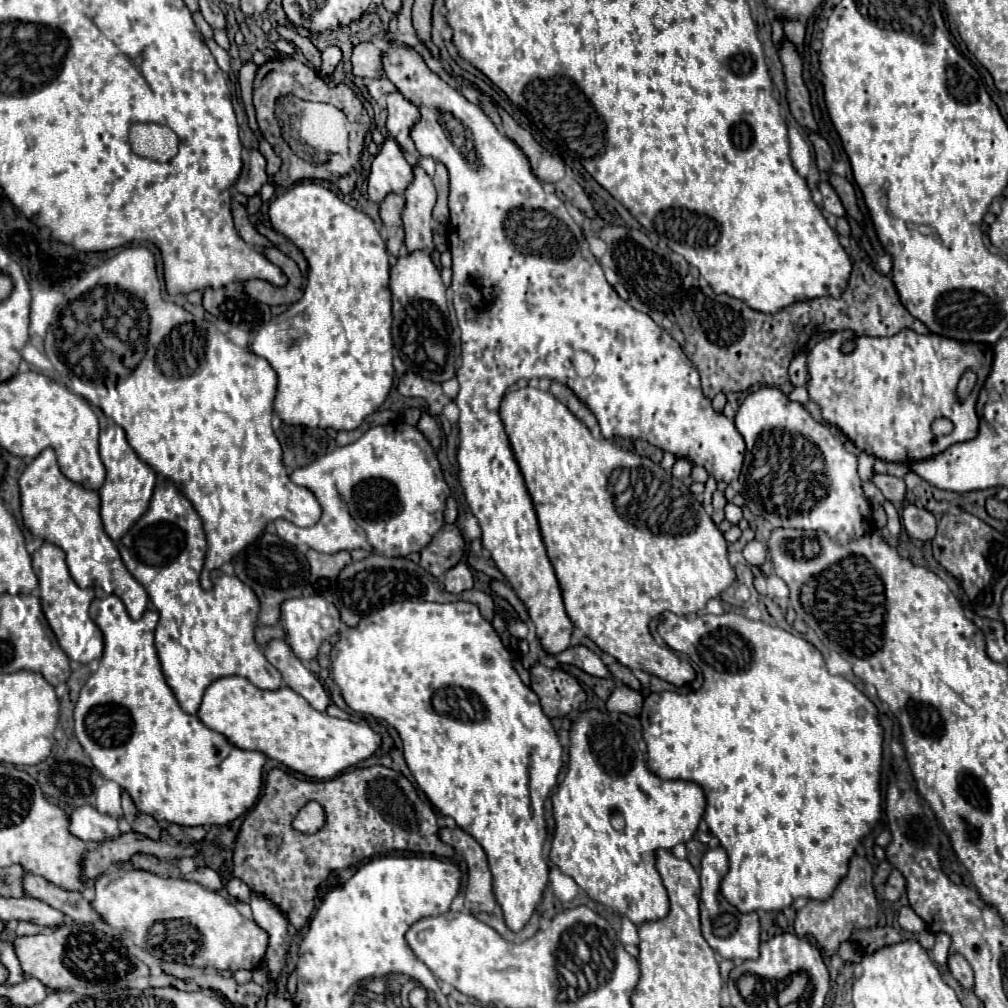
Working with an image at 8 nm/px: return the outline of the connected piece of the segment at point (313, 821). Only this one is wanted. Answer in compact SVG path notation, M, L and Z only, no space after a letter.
M307 802L293 818L293 828L303 834L315 834L323 824L325 824L325 812L317 802Z

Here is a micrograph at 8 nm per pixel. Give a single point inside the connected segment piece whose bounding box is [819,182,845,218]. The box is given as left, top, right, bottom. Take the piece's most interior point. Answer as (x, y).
(831, 203)

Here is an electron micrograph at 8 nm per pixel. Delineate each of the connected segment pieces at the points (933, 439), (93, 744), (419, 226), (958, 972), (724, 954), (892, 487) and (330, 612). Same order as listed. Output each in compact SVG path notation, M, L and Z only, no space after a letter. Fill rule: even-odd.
M851 330L831 332L821 342L817 342L807 354L807 372L809 372L809 398L817 404L821 418L827 424L837 426L859 450L887 460L887 462L919 462L933 458L947 450L957 442L967 442L977 436L979 416L975 412L975 404L979 392L989 376L993 364L993 346L981 342L959 342L953 338L945 338L939 334L921 336L913 330L901 330L891 338L857 338L857 348L851 356L841 352L841 344L853 338ZM965 370L973 370L977 374L977 384L971 396L965 402L957 402L955 390L957 382ZM937 418L947 418L953 422L953 432L947 436L933 436L931 422Z
M111 594L103 600L93 600L91 602L91 610L89 610L93 622L101 628L103 632L103 638L105 638L105 652L103 652L103 658L99 662L99 668L95 674L91 674L91 678L85 682L85 686L81 688L81 694L79 694L79 700L77 700L77 706L75 706L75 714L77 714L77 722L75 722L75 730L77 730L77 740L79 744L83 746L83 750L89 754L93 766L107 778L107 780L113 780L117 782L123 790L127 790L137 806L137 810L145 812L145 814L151 814L155 820L167 820L167 822L173 822L173 824L181 824L181 826L211 826L211 824L227 824L227 822L233 822L235 818L239 818L241 814L245 814L259 798L259 792L261 792L261 784L263 784L263 766L267 762L267 756L263 752L247 752L247 750L241 750L237 746L233 746L223 734L207 728L199 716L191 716L187 714L175 694L171 692L169 684L165 682L165 676L163 676L163 670L161 670L161 662L157 658L157 650L155 650L155 644L153 644L153 636L155 636L155 626L157 626L157 620L159 620L159 614L155 610L147 610L143 614L141 620L131 620L121 598Z
M419 166L415 170L415 182L407 188L407 206L403 210L403 224L405 224L405 246L407 252L423 250L423 252L433 252L435 244L431 238L431 212L437 200L435 186L427 172Z
M949 954L947 966L949 966L949 972L957 978L957 982L961 986L973 988L973 970L971 970L969 962L961 954Z
M719 846L713 850L707 850L707 854L701 860L701 930L707 944L721 956L721 958L741 958L741 960L757 960L759 958L759 916L755 912L743 914L735 906L731 906L723 894L721 894L721 878L729 870L727 852Z
M875 474L873 478L873 484L883 492L883 496L893 502L893 504L899 504L905 500L907 496L907 486L903 482L903 478L895 478L895 476L887 476L887 474Z
M307 596L307 598L293 598L283 602L283 610L281 610L281 626L285 628L285 638L289 642L289 646L295 650L295 656L301 660L313 660L317 658L319 646L331 638L333 634L339 632L341 626L341 618L337 614L337 610L333 608L333 604L329 604L325 598L321 596Z

